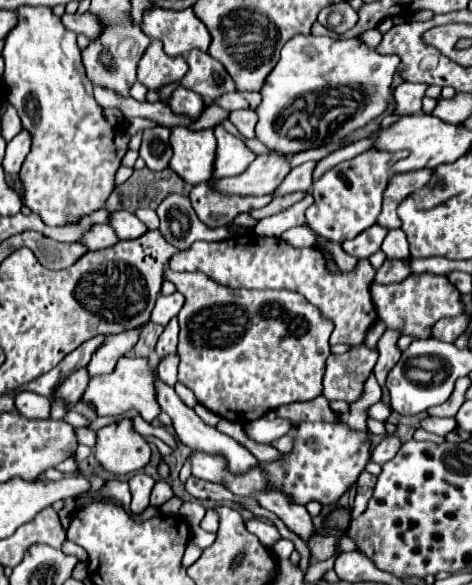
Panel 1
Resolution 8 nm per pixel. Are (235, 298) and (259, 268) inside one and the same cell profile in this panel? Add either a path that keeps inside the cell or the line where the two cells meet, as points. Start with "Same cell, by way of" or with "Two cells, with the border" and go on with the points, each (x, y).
Two cells, with the border (188, 272), (198, 272), (199, 274), (207, 275), (207, 278), (210, 278), (212, 281), (234, 289), (286, 290), (299, 293), (305, 298)

